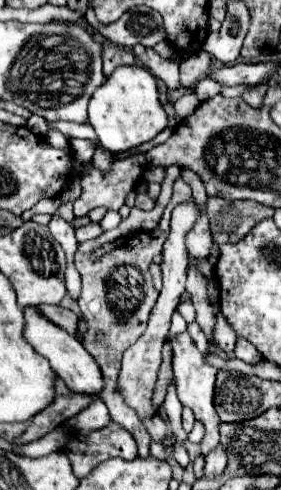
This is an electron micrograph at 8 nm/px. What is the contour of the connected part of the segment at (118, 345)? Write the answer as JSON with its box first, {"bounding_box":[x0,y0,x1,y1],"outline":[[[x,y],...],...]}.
{"bounding_box":[73,179,191,457],"outline":[[[177,179],[173,185],[173,197],[159,221],[159,225],[149,233],[149,235],[139,235],[139,233],[129,233],[117,241],[111,241],[99,249],[93,249],[91,253],[75,253],[73,265],[81,275],[81,299],[79,299],[79,309],[81,317],[85,321],[85,333],[83,333],[83,347],[91,353],[91,357],[99,363],[103,369],[103,377],[107,379],[107,389],[103,389],[103,401],[109,407],[111,419],[119,425],[123,425],[137,441],[139,445],[139,457],[149,455],[149,433],[137,413],[123,401],[123,397],[117,393],[117,377],[121,369],[121,357],[123,353],[145,333],[149,313],[157,301],[157,291],[153,287],[151,275],[149,275],[149,265],[157,253],[161,253],[163,243],[169,235],[169,217],[171,211],[187,203],[191,199],[191,187],[183,181]]]}

